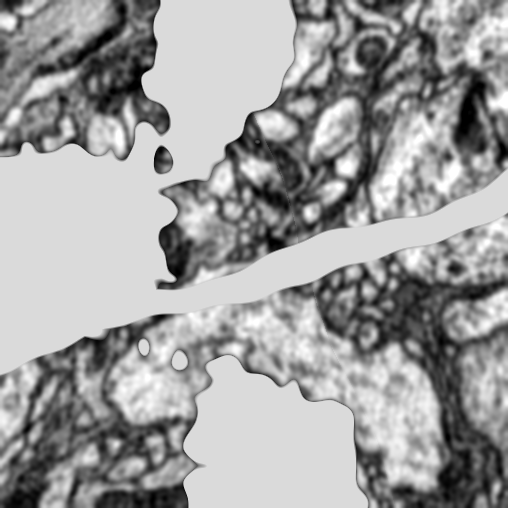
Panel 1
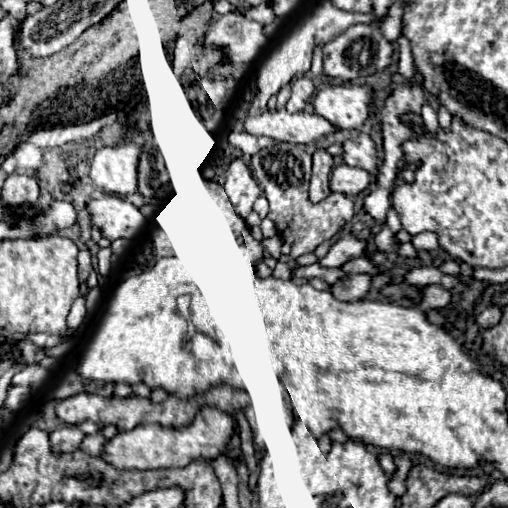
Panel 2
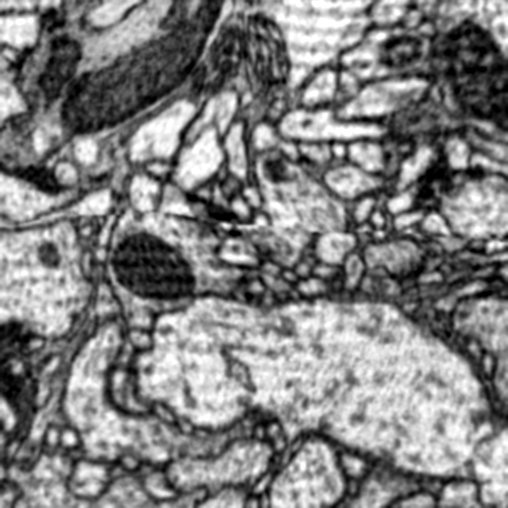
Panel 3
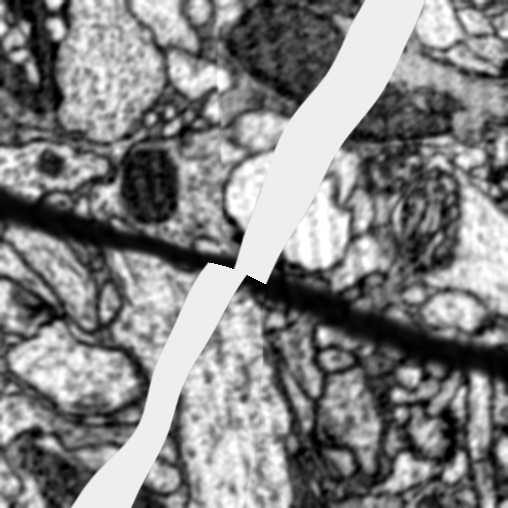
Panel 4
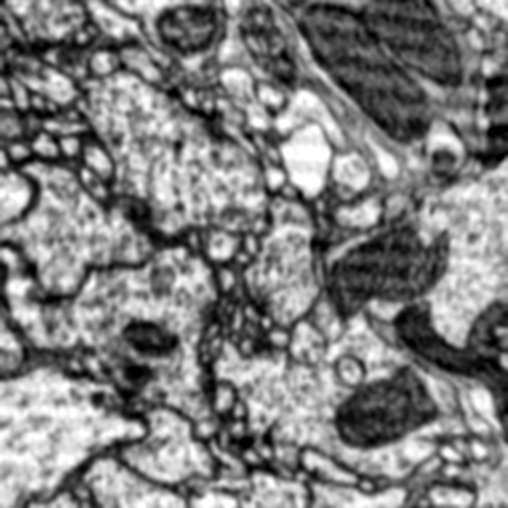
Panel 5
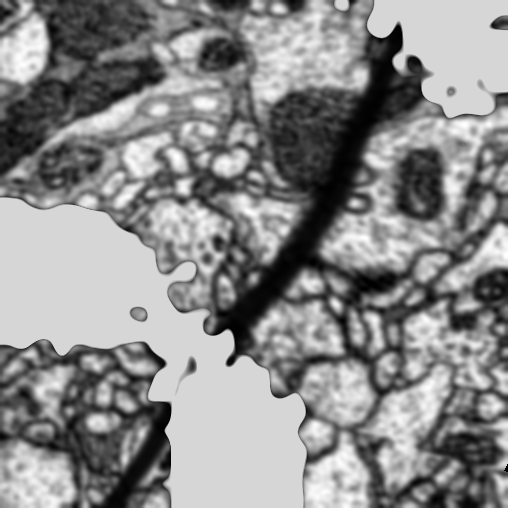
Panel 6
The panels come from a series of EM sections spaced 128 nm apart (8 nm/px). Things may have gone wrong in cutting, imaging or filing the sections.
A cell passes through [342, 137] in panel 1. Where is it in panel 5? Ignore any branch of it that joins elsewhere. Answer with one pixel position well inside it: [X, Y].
[41, 79]

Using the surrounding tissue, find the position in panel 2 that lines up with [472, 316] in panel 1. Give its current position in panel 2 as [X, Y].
[492, 298]

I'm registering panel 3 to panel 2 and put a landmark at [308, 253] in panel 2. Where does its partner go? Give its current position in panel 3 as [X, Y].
[300, 263]

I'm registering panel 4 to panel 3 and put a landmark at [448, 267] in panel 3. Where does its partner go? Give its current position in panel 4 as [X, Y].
[350, 467]

